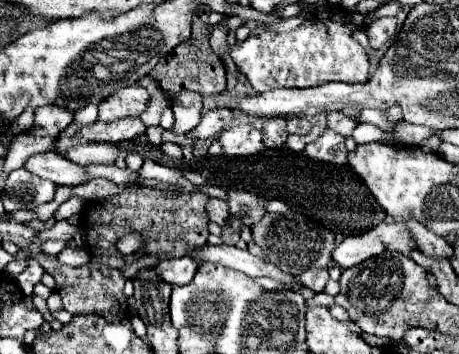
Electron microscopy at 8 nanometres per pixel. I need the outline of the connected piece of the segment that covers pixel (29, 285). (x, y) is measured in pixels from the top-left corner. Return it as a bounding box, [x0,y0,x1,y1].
[16,262,44,296]

